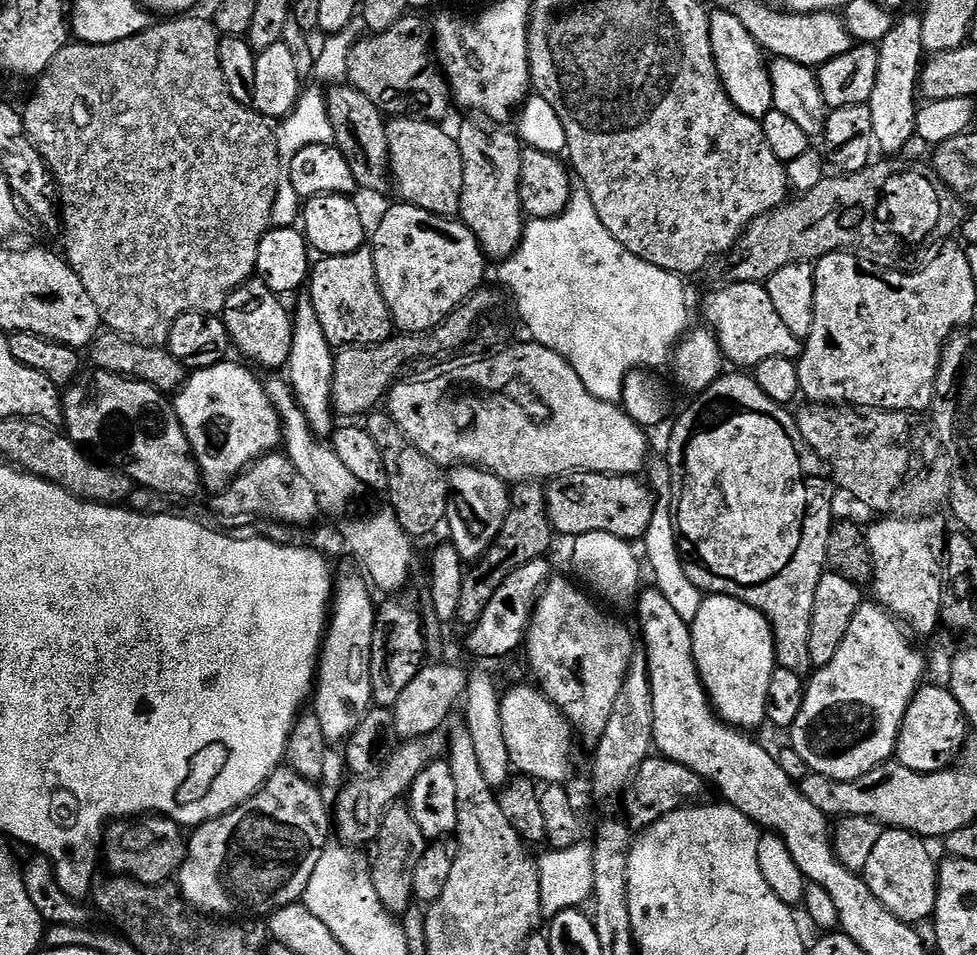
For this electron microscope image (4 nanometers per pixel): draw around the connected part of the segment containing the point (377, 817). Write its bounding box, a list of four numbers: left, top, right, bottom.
[334,731,448,850]

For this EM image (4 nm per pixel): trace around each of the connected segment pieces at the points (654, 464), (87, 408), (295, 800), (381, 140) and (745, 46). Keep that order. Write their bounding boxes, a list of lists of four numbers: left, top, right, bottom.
[[642,459,704,622],[62,370,201,498],[178,766,330,918],[326,86,390,192],[709,10,774,121]]

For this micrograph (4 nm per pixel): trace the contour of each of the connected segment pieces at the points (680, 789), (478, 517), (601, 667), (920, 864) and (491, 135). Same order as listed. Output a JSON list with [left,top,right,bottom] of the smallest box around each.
[[622,754,706,834],[446,466,510,562],[526,574,634,742],[862,828,938,926],[455,120,526,262]]

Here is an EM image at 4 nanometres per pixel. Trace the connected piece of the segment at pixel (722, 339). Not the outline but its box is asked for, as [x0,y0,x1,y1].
[704,284,804,370]

